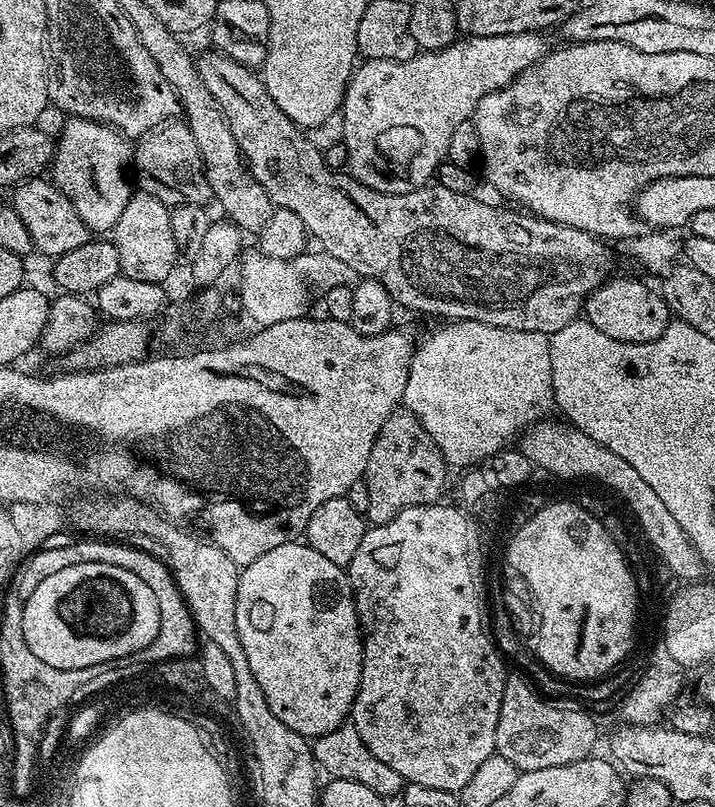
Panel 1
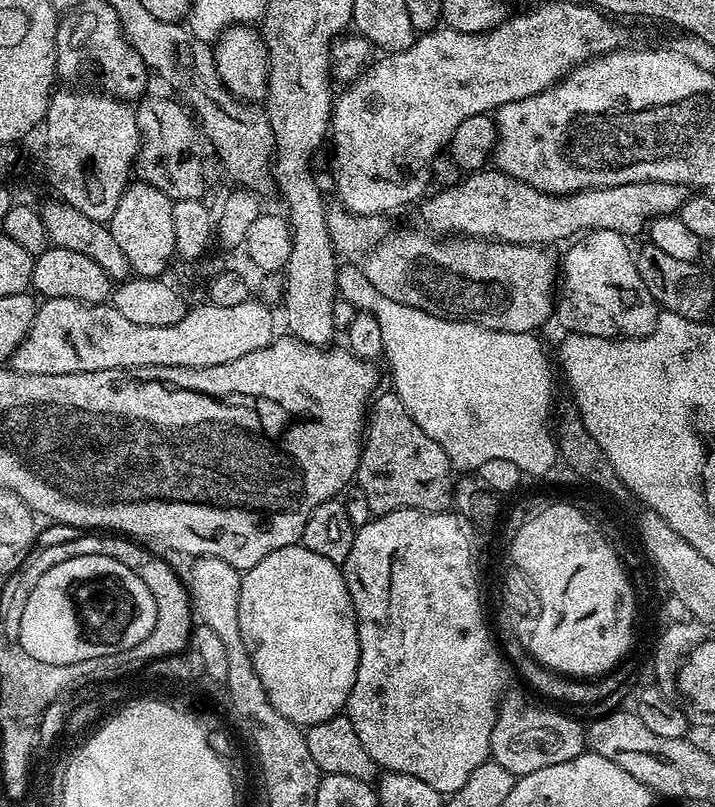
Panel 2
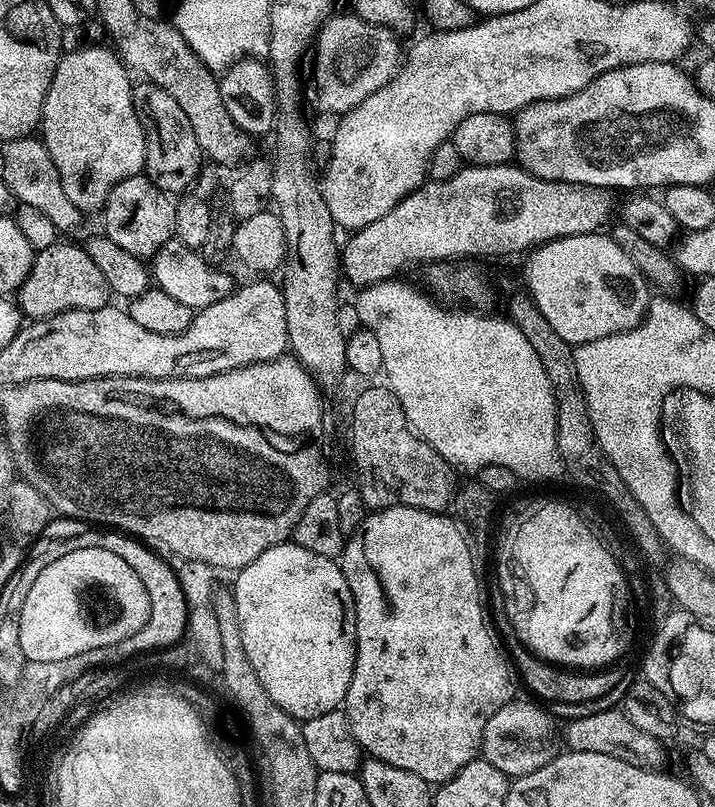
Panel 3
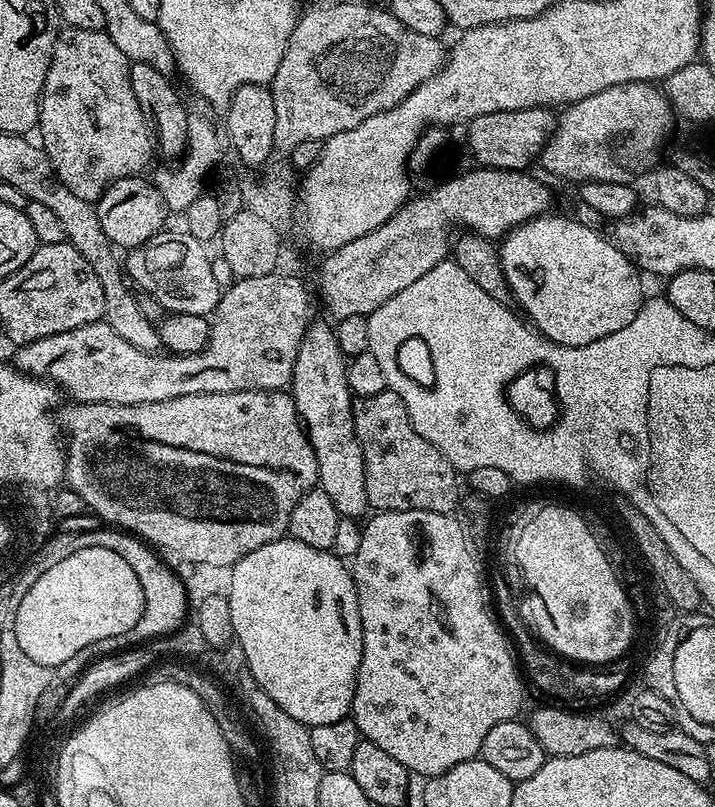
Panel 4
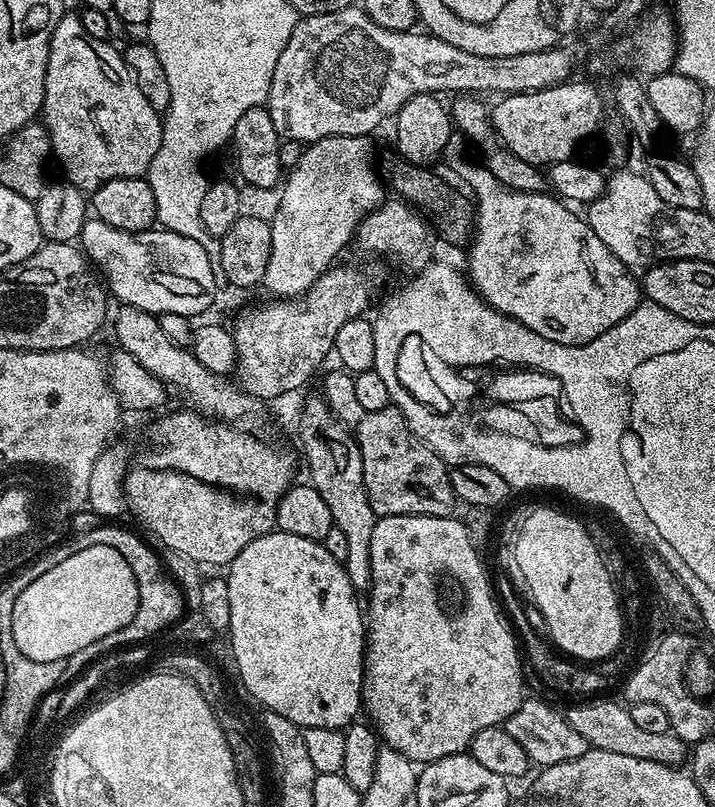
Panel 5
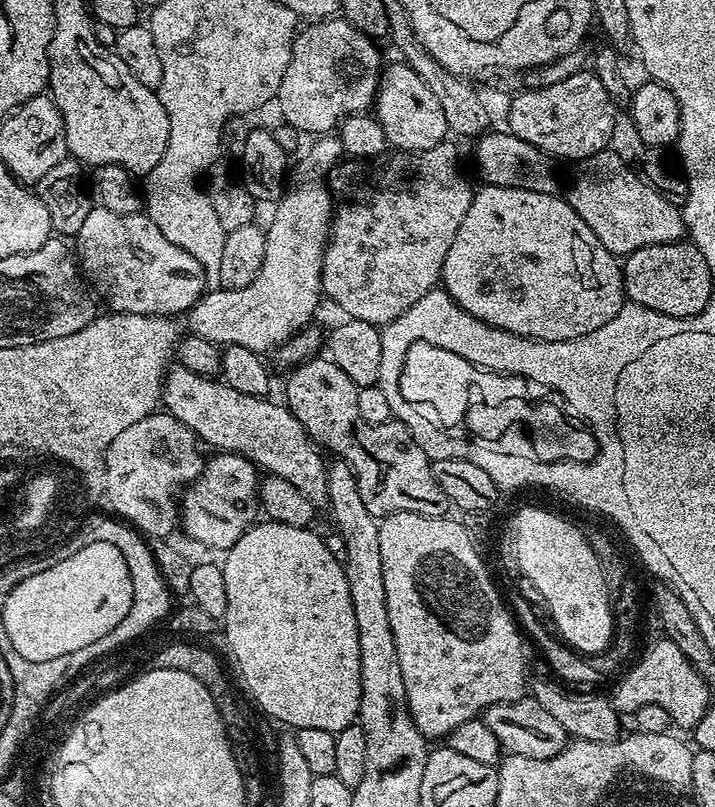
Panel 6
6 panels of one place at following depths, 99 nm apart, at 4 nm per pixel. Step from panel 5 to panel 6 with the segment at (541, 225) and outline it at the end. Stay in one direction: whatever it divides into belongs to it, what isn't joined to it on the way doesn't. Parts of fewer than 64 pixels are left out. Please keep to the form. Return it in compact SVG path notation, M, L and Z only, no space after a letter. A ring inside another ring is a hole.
M484 184L473 191L470 210L466 210L466 218L462 218L462 226L458 226L458 234L454 234L454 242L450 242L450 250L446 254L446 262L442 266L440 278L443 291L448 292L457 306L465 308L474 318L519 336L531 336L534 340L582 338L598 330L598 326L606 326L606 322L610 322L610 318L614 318L614 314L618 314L618 310L622 310L622 306L626 303L621 261L608 252L606 246L598 242L598 238L594 238L594 230L590 230L590 226L586 226L586 222L578 218L578 214L569 206L567 199L550 194L538 194L534 190L514 190L506 186Z

